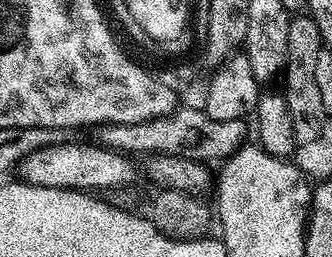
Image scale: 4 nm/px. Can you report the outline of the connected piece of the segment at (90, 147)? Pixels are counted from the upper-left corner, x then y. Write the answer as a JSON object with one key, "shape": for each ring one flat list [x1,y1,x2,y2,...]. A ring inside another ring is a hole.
{"shape":[[64,142,50,148,38,148,17,165,18,179,25,184,45,186,46,188,64,188,78,192,98,193,98,188,119,188,122,184,131,184,135,180,136,161,130,155,102,148,100,144,70,144]]}

